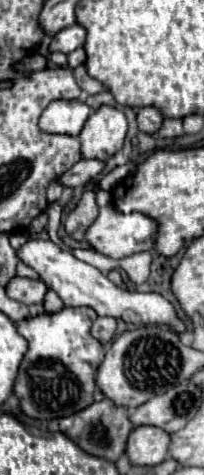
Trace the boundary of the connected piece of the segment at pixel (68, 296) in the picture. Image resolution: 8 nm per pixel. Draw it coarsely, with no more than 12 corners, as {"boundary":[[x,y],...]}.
{"boundary":[[52,240],[16,256],[62,298],[98,316],[186,330],[156,292],[120,290]]}

